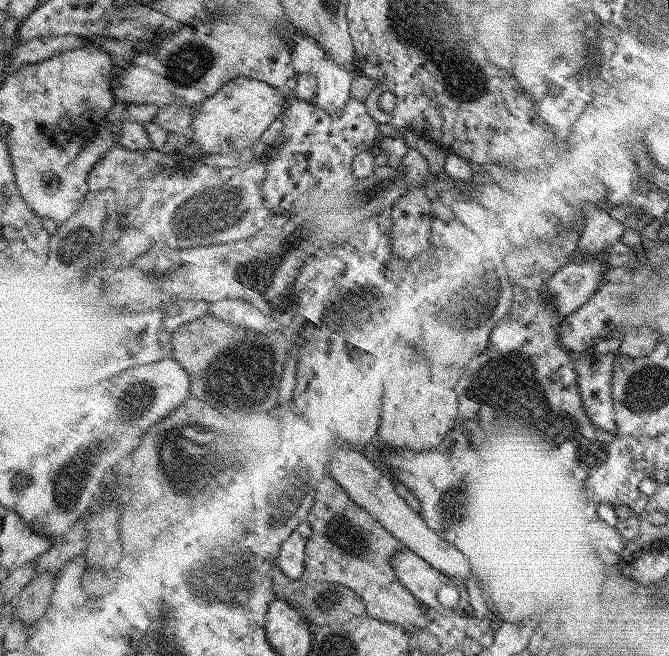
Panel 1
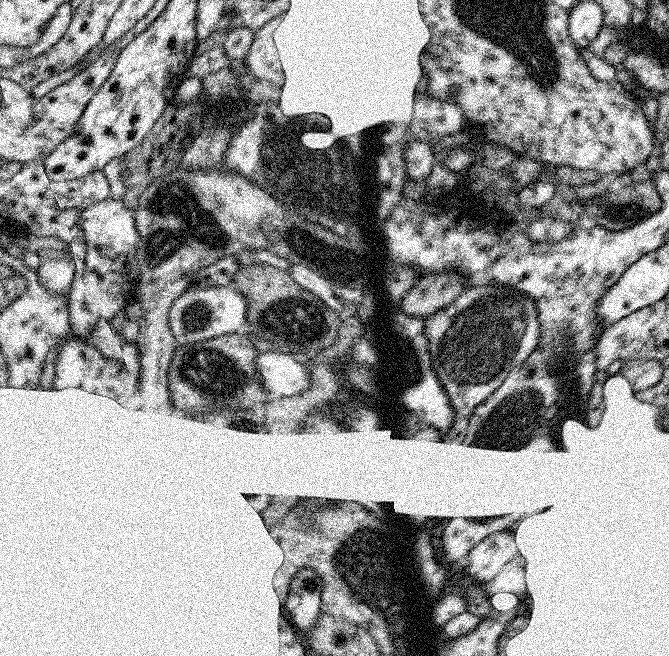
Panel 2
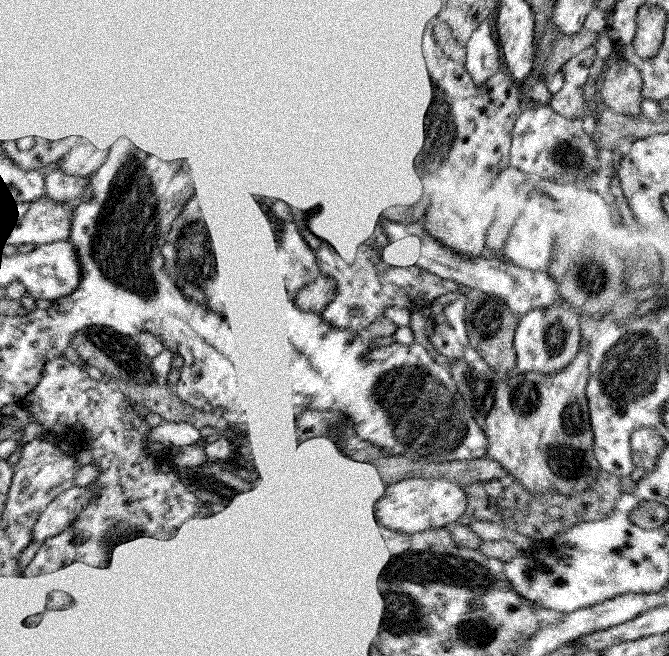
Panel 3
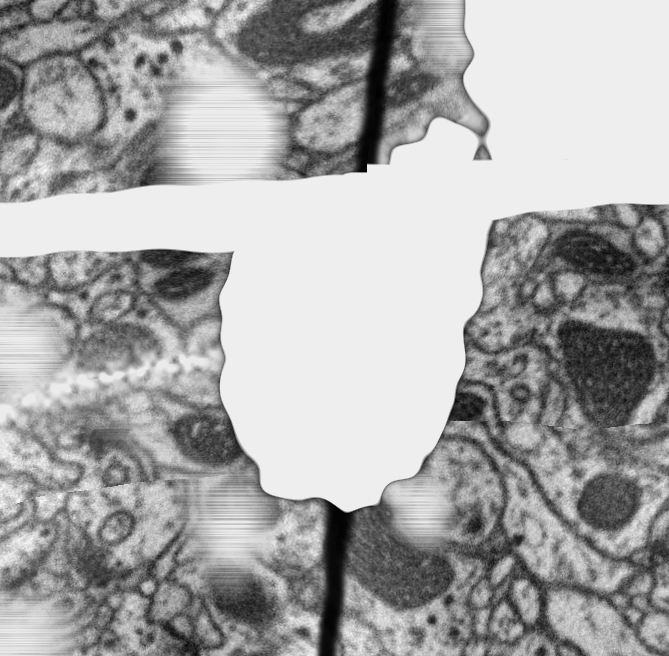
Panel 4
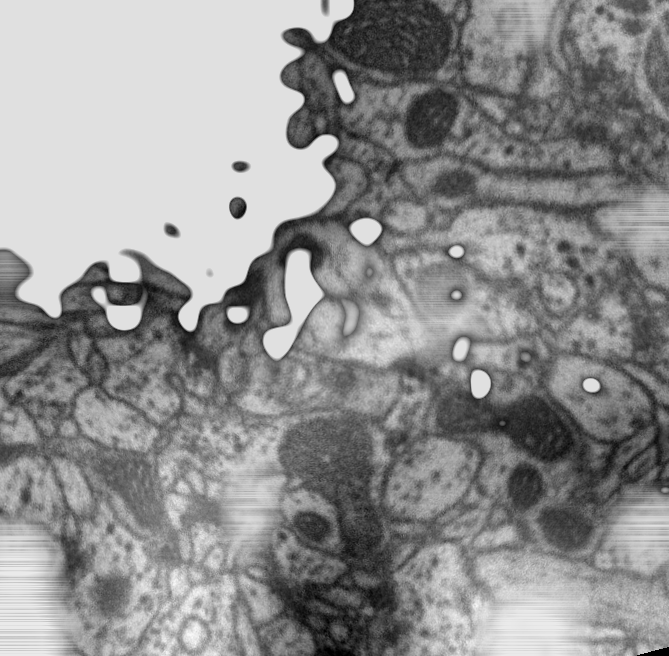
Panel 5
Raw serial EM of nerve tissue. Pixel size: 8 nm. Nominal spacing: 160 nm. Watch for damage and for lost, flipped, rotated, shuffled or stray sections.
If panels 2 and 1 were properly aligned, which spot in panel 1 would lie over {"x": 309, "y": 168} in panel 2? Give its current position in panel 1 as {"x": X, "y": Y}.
{"x": 227, "y": 208}

